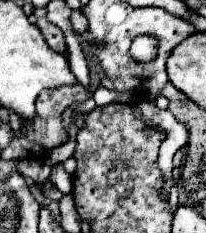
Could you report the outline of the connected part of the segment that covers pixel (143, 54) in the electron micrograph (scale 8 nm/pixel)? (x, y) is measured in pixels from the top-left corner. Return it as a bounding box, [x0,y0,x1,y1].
[130,37,156,65]

